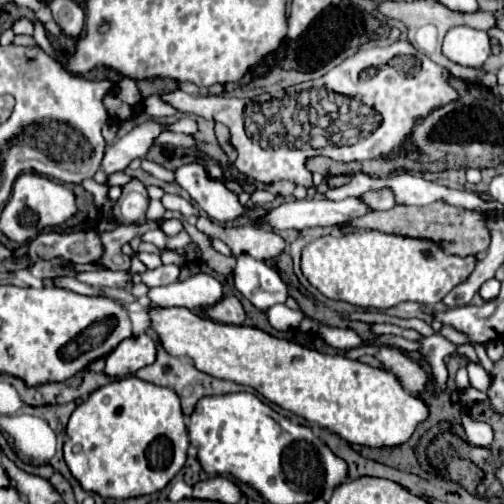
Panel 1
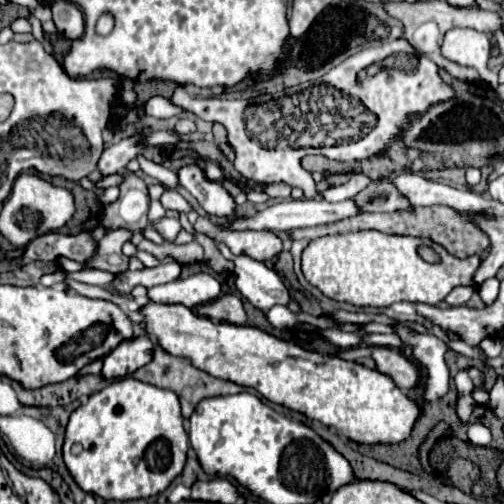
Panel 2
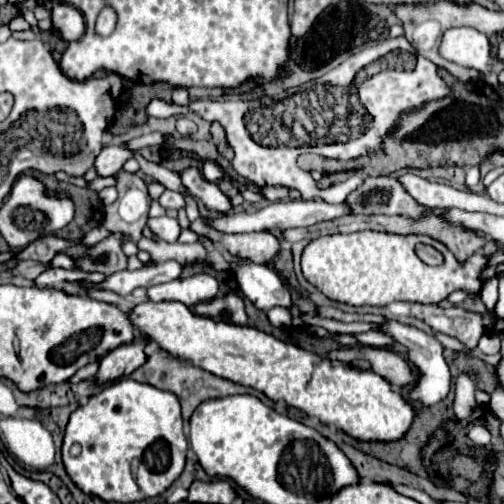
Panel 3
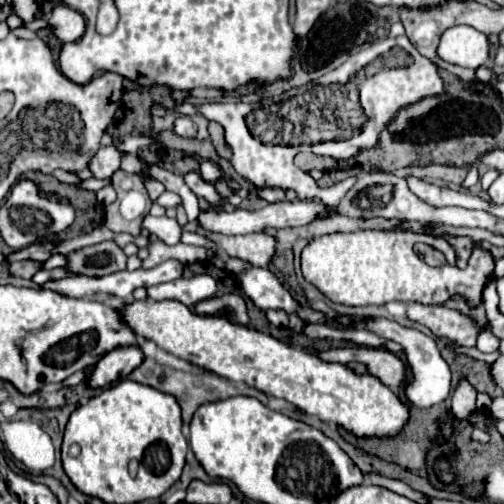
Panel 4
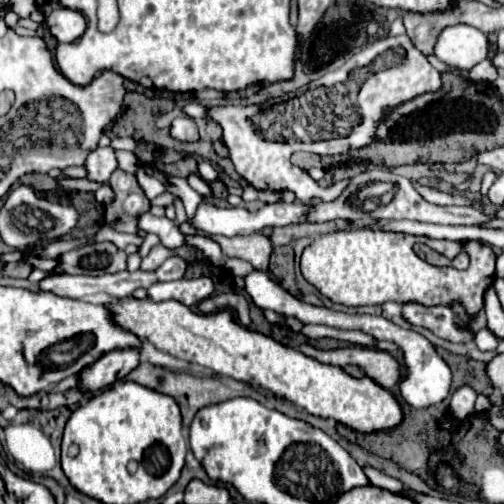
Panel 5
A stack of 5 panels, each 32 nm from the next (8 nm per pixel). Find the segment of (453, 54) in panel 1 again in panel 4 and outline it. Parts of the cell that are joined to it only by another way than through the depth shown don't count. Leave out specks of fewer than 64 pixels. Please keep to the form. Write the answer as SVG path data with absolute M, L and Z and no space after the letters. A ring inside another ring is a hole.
M470 26L448 28L438 46L438 56L446 62L464 66L464 68L493 68L493 59L489 56L489 41L482 32Z

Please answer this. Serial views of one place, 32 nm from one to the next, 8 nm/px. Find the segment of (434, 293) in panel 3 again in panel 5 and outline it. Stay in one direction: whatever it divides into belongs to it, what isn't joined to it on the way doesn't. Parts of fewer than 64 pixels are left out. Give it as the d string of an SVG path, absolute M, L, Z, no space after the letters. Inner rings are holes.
M348 230L332 232L316 238L302 252L302 276L314 284L320 294L330 298L336 304L344 306L366 306L366 304L384 304L384 302L418 302L422 306L432 304L452 304L462 302L468 314L476 314L484 306L484 290L494 282L494 252L490 246L480 242L450 242L450 240L432 240L426 236L410 236L400 232L386 230ZM424 242L430 248L442 252L446 258L456 258L458 250L470 254L470 266L466 270L456 270L452 266L432 268L420 260L412 246Z

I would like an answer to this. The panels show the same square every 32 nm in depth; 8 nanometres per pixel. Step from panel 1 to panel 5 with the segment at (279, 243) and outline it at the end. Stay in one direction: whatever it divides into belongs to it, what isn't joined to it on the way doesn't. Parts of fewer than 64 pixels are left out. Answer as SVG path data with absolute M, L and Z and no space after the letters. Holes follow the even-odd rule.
M248 234L248 236L212 236L220 244L222 252L230 258L248 260L258 270L268 270L268 258L272 254L272 240L266 234Z

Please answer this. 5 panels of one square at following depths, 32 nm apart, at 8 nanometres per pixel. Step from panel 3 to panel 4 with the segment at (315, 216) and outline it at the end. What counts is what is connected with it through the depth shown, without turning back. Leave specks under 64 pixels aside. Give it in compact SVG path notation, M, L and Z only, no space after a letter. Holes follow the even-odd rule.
M294 200L294 202L276 202L276 204L268 204L260 210L248 212L248 210L216 210L210 208L206 212L200 212L198 222L212 232L220 232L220 234L250 234L250 232L270 232L272 228L280 230L280 228L294 228L294 226L306 226L312 224L314 220L318 220L320 212L332 210L322 202L314 202L314 200Z

